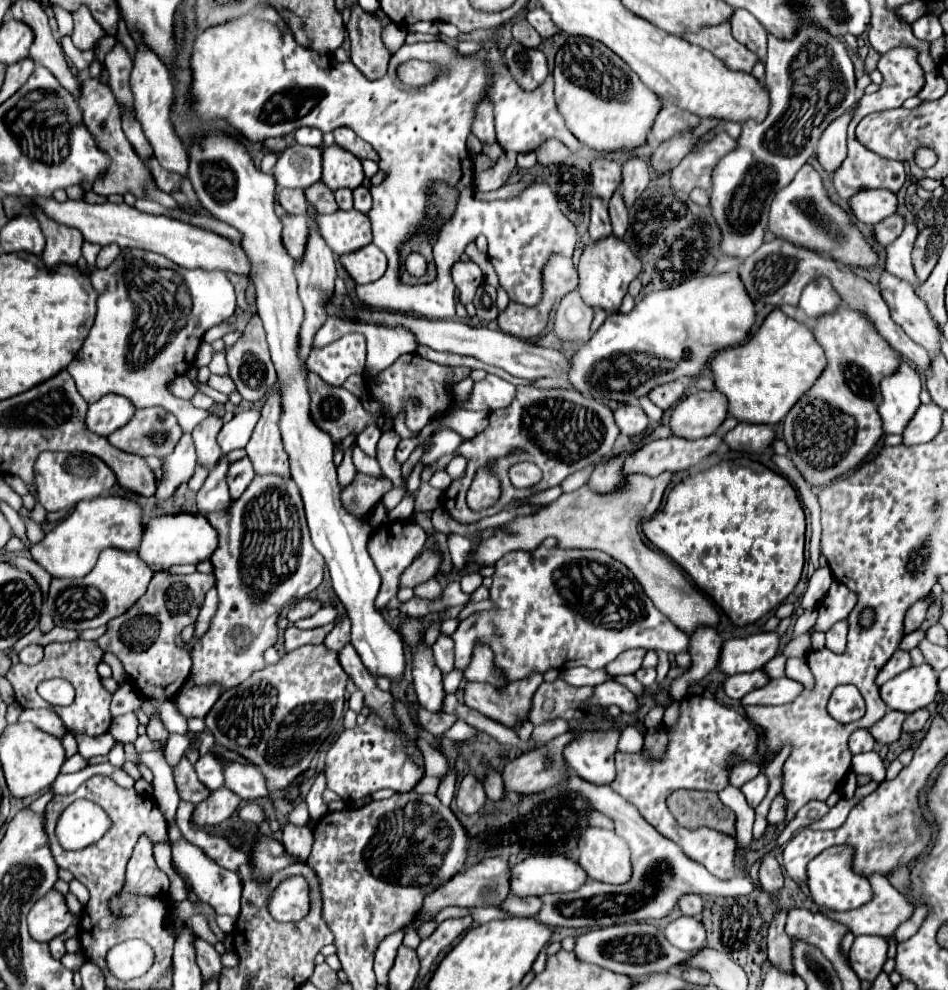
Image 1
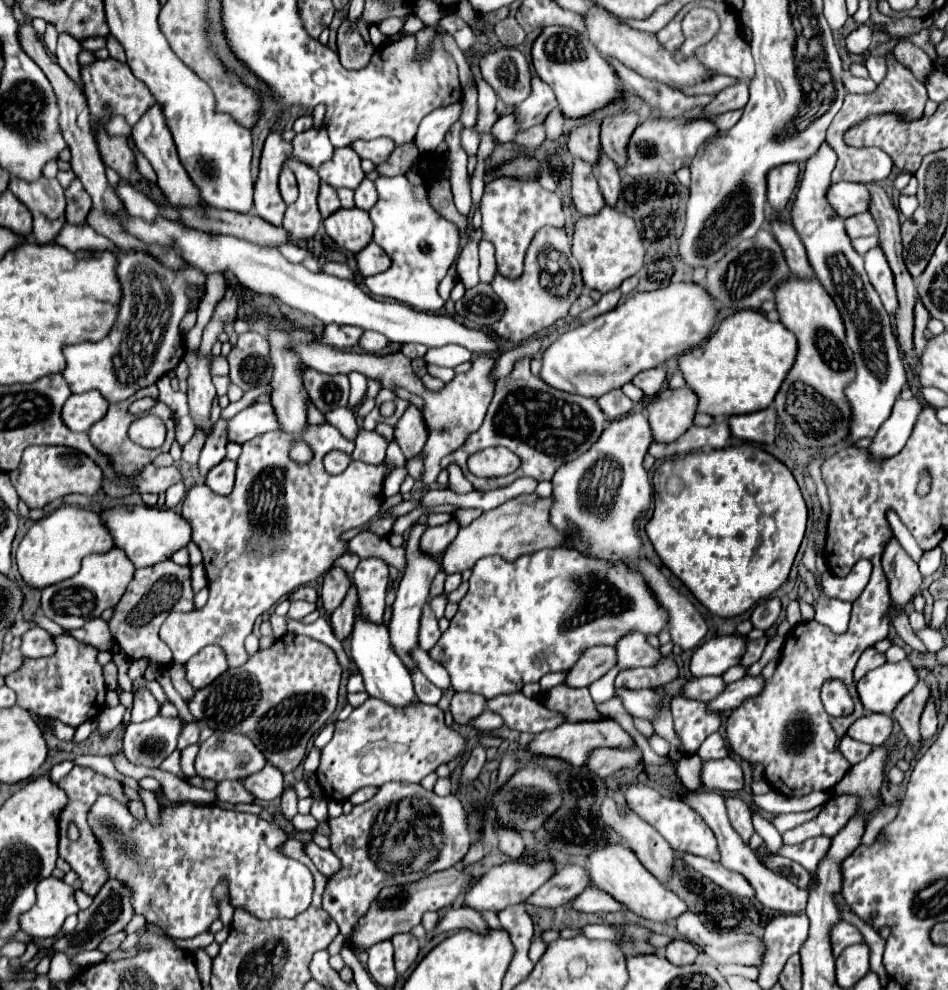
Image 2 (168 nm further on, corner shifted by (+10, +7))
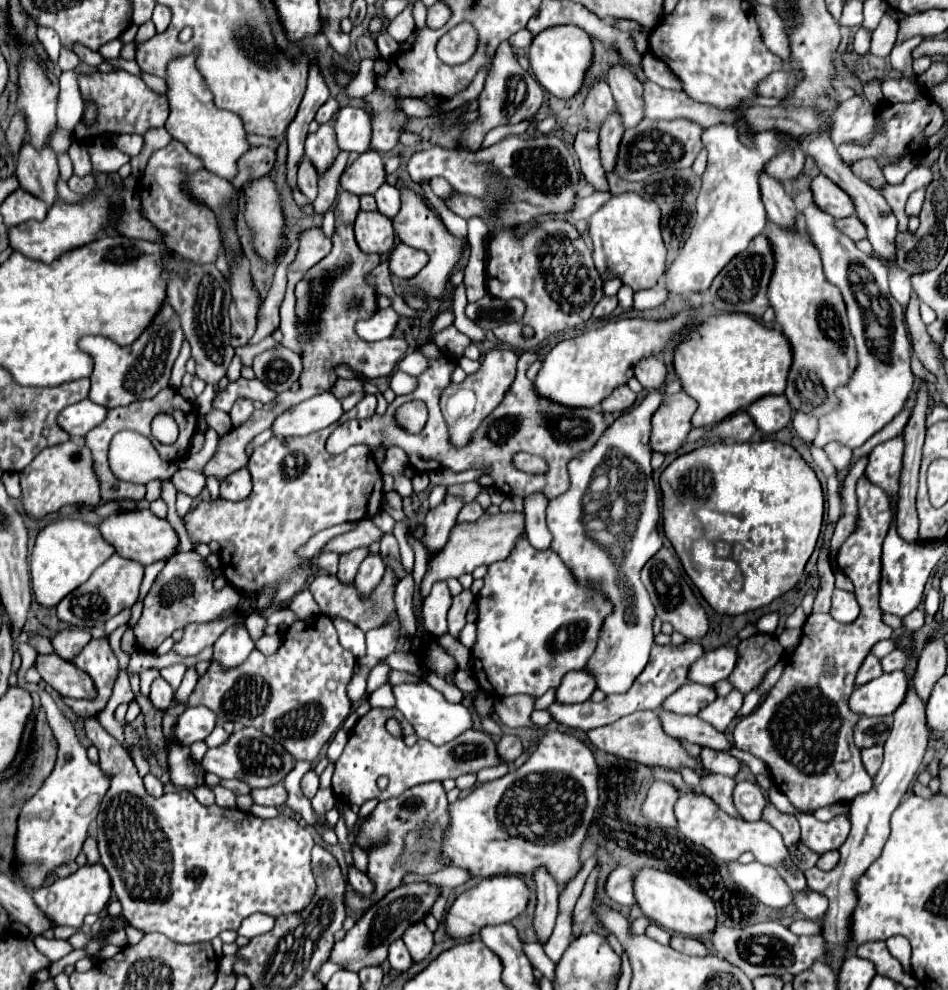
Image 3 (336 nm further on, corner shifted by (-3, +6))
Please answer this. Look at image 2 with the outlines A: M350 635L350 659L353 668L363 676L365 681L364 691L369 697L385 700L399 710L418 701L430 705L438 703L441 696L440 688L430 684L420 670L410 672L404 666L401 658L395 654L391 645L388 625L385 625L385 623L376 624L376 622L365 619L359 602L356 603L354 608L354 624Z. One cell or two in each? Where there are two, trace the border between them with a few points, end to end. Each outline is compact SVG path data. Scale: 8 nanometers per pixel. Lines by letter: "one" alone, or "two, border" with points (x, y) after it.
A: two, border (411, 672), (413, 690), (418, 700)

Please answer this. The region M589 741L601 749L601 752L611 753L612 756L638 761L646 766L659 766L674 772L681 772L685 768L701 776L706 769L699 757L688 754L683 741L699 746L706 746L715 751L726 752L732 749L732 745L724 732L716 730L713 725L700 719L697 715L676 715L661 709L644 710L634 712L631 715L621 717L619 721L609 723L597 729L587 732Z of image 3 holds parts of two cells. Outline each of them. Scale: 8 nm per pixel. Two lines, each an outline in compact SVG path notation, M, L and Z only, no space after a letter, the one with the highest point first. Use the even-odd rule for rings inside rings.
M661 709L658 712L667 735L720 752L730 751L733 747L724 732L716 730L697 715L676 715Z
M644 710L634 712L631 715L621 717L619 721L609 723L597 729L587 732L589 741L601 749L601 752L611 753L612 756L623 759L638 761L646 766L659 766L660 768L670 769L674 772L681 772L685 768L701 776L706 769L703 761L699 757L688 754L684 748L683 740L667 735L664 731L659 712L657 710Z

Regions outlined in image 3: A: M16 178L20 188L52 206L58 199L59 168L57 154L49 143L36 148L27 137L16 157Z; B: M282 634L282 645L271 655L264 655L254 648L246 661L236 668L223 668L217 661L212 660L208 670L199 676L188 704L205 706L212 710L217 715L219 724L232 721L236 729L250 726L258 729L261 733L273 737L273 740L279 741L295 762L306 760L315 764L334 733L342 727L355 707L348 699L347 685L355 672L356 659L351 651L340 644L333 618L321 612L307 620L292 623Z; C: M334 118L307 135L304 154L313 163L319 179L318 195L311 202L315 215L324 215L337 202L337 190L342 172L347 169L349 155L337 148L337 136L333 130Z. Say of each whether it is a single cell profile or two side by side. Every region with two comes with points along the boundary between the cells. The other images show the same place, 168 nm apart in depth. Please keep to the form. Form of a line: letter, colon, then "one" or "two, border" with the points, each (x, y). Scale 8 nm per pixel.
A: one
B: one
C: two, border (340, 151), (331, 162), (331, 165), (319, 175)

